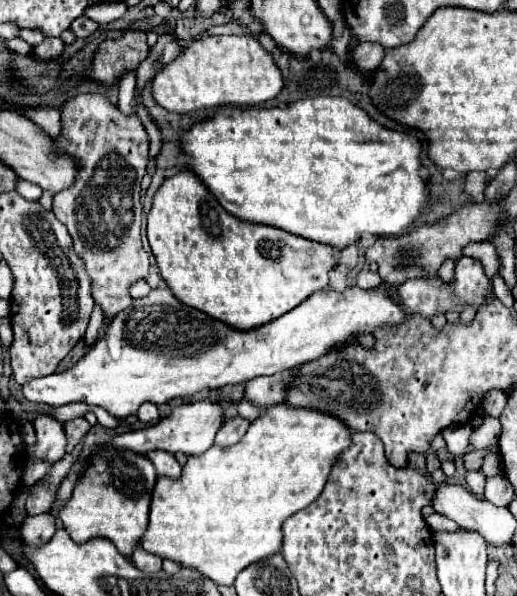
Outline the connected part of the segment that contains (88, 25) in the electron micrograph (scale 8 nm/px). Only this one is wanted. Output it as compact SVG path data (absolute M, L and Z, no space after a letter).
M79 16L79 18L75 18L73 22L71 22L71 26L69 26L69 30L77 36L77 38L87 38L91 32L95 32L97 30L97 22L93 22L93 20L89 20L87 16Z

